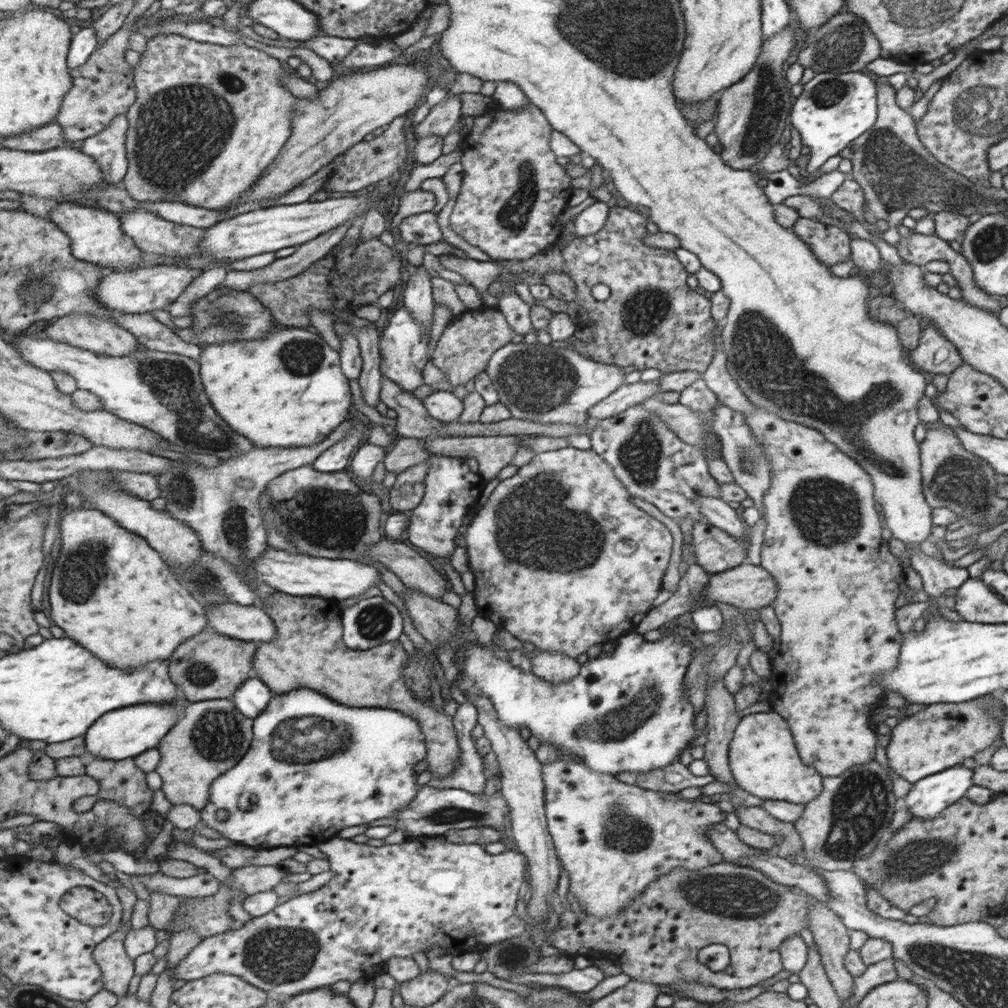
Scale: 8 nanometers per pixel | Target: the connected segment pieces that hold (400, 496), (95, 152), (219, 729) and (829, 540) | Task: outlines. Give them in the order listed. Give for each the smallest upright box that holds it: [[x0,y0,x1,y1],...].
[[388,460,430,512],[81,115,130,185],[155,699,254,810],[743,406,903,778]]

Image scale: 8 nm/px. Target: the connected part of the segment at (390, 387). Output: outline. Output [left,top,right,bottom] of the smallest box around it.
[378,378,448,439]

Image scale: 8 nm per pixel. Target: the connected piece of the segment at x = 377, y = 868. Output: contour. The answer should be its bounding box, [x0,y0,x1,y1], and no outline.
[167,836,525,998]

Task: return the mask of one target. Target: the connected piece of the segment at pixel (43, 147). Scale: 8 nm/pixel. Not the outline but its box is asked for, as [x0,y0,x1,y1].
[1,122,65,152]

